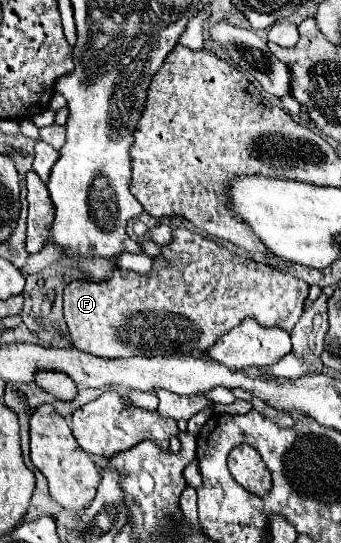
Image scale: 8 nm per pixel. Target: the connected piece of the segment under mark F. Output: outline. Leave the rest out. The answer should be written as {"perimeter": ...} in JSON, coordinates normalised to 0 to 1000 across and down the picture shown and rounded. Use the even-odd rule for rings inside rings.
{"perimeter":[[[507,420],[507,446],[478,453],[472,471],[449,479],[449,501],[437,508],[343,494],[326,512],[296,523],[208,519],[191,530],[185,575],[214,637],[238,648],[261,648],[296,659],[496,656],[525,648],[560,652],[572,645],[613,645],[642,619],[701,600],[701,593],[724,582],[748,586],[771,600],[818,600],[853,611],[889,578],[900,538],[906,523],[871,516],[853,505],[818,501],[789,486],[677,468],[666,457],[543,420]],[[490,479],[507,486],[507,494],[484,490]]]}

